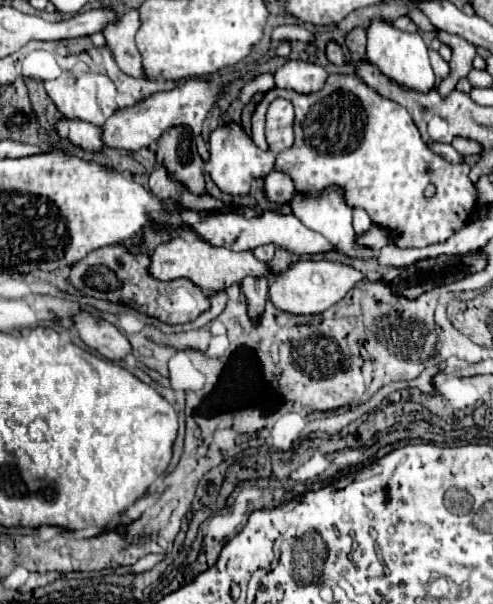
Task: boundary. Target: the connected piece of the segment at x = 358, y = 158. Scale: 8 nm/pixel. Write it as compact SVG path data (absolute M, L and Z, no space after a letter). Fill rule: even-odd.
M333 74L315 94L299 94L281 88L269 90L253 114L253 142L261 150L267 150L267 142L259 122L265 120L265 112L275 98L287 98L295 106L295 142L291 148L279 152L275 158L275 170L287 172L291 180L295 180L297 194L313 194L331 186L343 188L345 202L351 208L363 208L371 216L373 224L387 228L399 248L423 248L429 244L445 242L473 220L477 190L467 178L469 166L465 162L449 164L439 154L431 152L415 128L411 114L393 100L379 96L363 80L349 74ZM427 184L437 186L437 194L429 202L423 196Z

